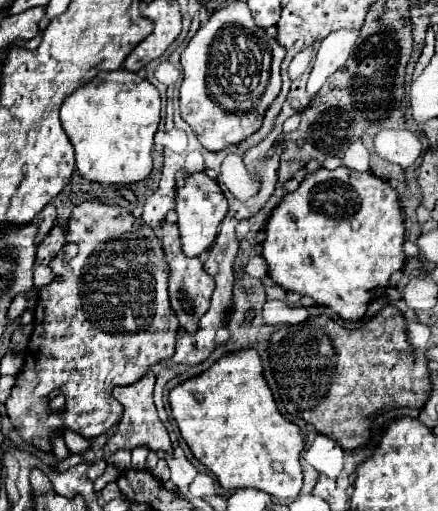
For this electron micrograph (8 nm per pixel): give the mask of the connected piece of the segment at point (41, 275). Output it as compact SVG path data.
M35 265L35 285L33 285L33 291L39 291L49 281L53 281L51 269L45 267L45 265Z

